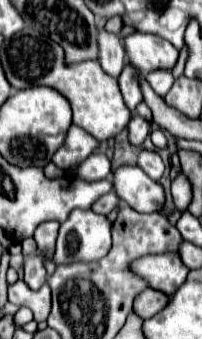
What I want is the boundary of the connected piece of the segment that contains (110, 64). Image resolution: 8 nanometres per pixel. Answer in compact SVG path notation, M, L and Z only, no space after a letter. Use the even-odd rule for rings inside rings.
M100 28L98 32L98 48L100 48L100 66L106 74L118 78L124 66L124 46L120 42L120 36L114 32L108 32L106 28Z

